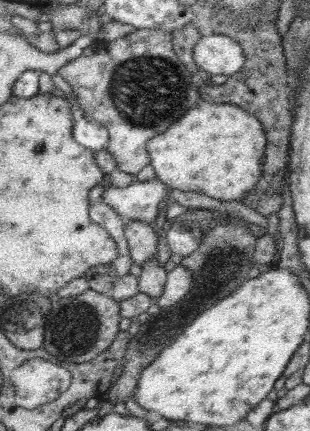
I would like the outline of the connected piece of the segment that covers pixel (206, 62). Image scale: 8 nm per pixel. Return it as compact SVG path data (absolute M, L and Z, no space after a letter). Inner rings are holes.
M223 33L196 36L193 46L194 65L207 75L240 73L245 64L243 48Z

